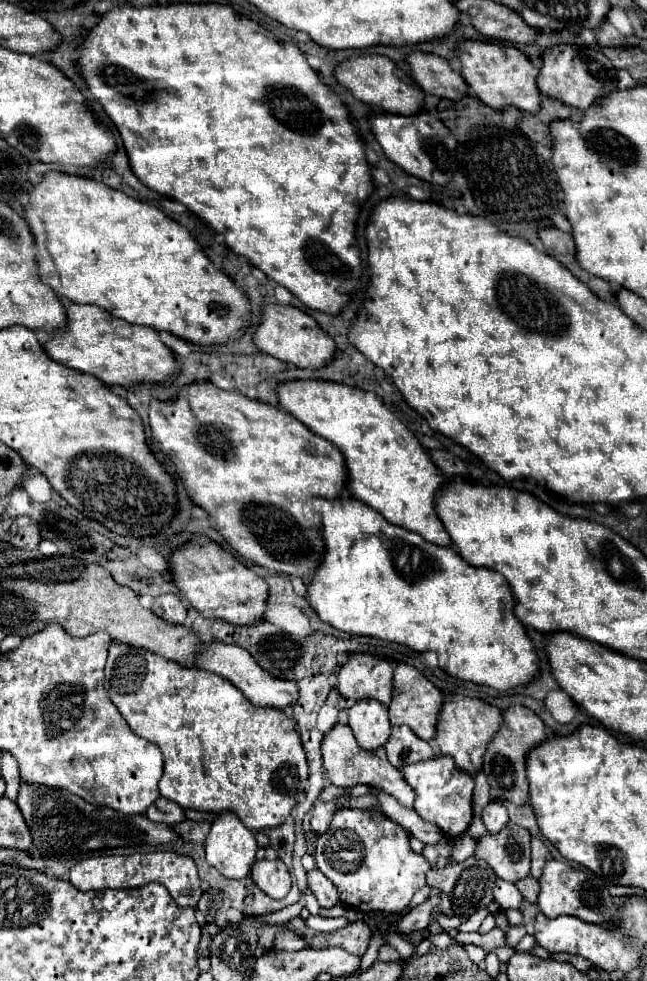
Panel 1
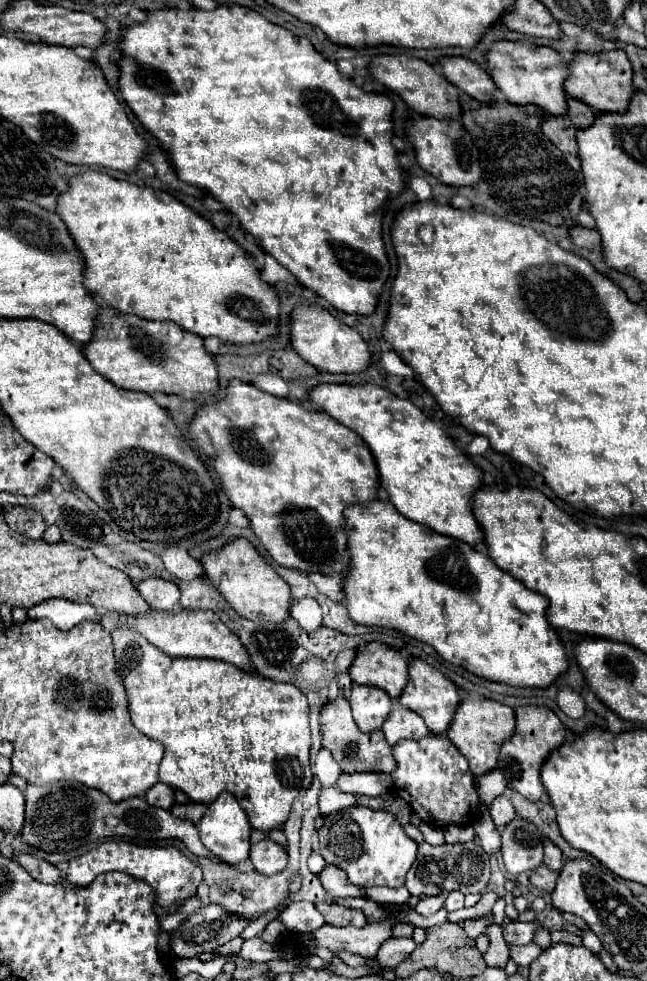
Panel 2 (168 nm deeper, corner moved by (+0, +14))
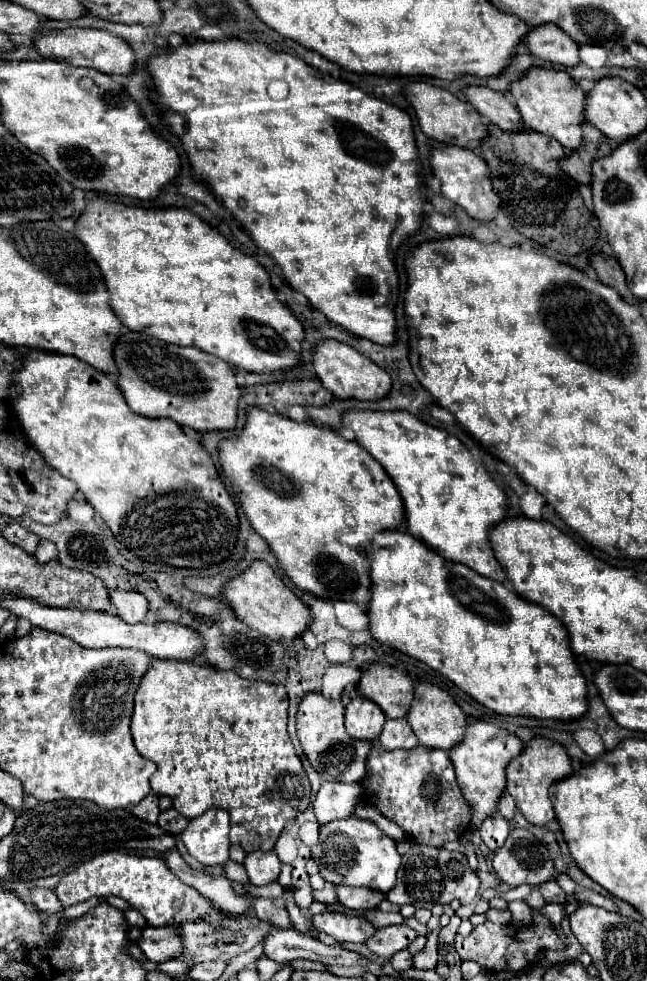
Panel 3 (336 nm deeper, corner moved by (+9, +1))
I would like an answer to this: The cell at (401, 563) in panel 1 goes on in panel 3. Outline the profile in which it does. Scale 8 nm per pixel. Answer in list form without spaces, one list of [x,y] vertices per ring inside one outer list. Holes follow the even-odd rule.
[[[407,531],[377,533],[369,559],[373,585],[367,615],[369,631],[379,643],[395,647],[439,671],[497,715],[575,721],[587,713],[587,681],[571,653],[569,633],[547,609],[525,601],[507,585],[487,579],[465,565],[445,561]]]

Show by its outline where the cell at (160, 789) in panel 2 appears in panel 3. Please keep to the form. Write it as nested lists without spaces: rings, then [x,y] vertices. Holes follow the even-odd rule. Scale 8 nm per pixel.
[[[149,793],[139,805],[131,807],[131,813],[147,823],[157,823],[159,817],[159,797],[157,793]]]

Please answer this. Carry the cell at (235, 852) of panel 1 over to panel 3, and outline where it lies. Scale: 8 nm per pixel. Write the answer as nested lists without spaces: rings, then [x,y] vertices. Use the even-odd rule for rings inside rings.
[[[209,809],[201,817],[189,821],[181,833],[181,841],[205,867],[223,865],[229,859],[229,813],[223,809]]]

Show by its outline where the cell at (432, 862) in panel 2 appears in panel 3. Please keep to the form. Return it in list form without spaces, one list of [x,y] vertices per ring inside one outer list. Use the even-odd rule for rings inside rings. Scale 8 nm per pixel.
[[[413,845],[403,855],[403,865],[397,871],[395,887],[387,893],[387,899],[395,905],[411,903],[417,909],[425,907],[431,909],[433,905],[459,901],[461,905],[471,903],[479,893],[479,877],[469,869],[467,857],[459,851],[447,851],[447,849],[435,849],[429,845]]]

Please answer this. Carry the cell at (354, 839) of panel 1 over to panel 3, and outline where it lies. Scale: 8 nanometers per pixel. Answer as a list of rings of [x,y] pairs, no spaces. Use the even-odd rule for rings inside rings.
[[[349,817],[331,821],[321,827],[319,841],[311,847],[311,857],[319,865],[319,873],[333,885],[371,887],[387,893],[395,885],[395,873],[401,867],[401,855],[395,849],[395,841],[387,837],[373,821]]]

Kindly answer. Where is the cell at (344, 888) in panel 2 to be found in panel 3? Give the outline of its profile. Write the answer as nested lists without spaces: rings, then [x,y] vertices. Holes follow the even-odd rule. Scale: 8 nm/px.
[[[339,885],[337,887],[337,897],[339,897],[341,905],[359,911],[359,909],[377,907],[377,903],[381,899],[385,899],[385,893],[375,891],[375,889],[367,889],[367,887],[345,887],[345,885]]]

